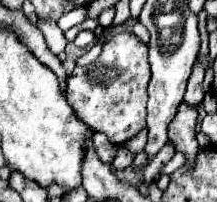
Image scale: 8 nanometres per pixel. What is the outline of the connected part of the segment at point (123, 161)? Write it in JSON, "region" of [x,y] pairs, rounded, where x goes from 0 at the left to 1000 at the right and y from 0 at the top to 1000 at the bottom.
{"region":[[[571,713],[544,723],[544,757],[516,802],[516,822],[535,842],[571,842],[613,802],[622,767],[599,757]]]}

